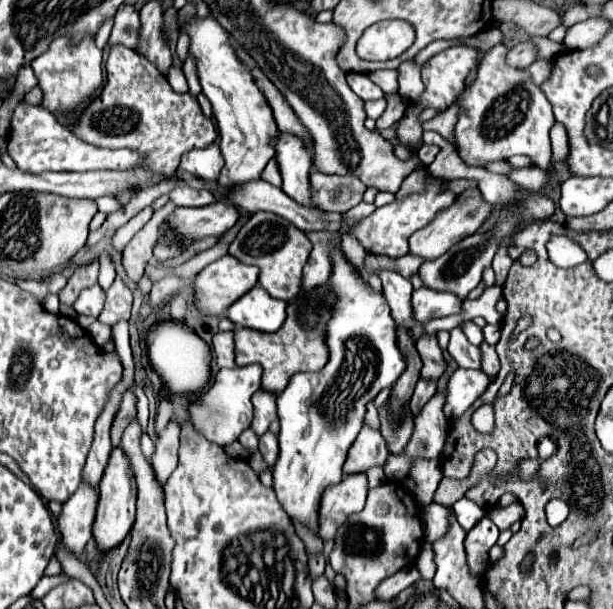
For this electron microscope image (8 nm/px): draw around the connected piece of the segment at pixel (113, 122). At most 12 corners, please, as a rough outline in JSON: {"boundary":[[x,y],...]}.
{"boundary":[[111,46],[103,94],[75,128],[167,176],[217,140],[197,98]]}

